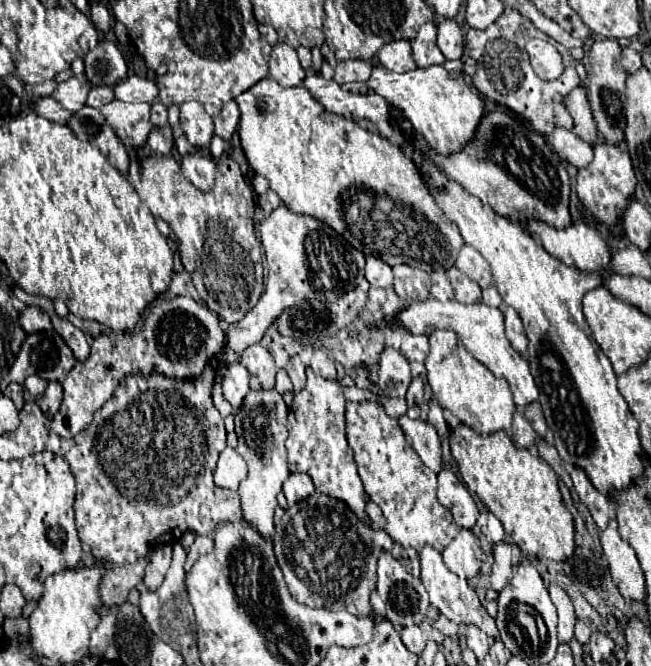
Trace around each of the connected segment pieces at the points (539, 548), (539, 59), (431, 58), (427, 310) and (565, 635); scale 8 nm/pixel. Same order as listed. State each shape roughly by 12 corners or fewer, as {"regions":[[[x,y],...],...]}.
{"regions":[[[451,431],[471,493],[523,553],[567,561],[575,523],[549,463],[505,431]],[[531,39],[527,53],[533,71],[553,81],[563,73],[555,45]],[[421,25],[411,41],[421,69],[445,63],[437,47],[437,25]],[[455,299],[407,303],[391,321],[413,335],[453,329],[519,409],[539,397],[505,337],[501,309]],[[555,583],[549,595],[557,607],[559,641],[573,639],[575,611],[569,595]]]}

